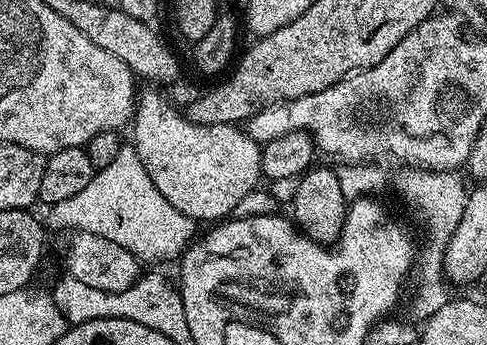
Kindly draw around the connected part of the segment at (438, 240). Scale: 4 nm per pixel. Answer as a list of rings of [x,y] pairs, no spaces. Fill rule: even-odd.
[[[402,169],[398,175],[398,191],[406,198],[410,207],[418,210],[422,223],[426,226],[426,244],[421,244],[417,256],[416,279],[418,275],[418,296],[410,303],[410,311],[415,320],[425,321],[438,309],[444,307],[450,299],[447,280],[442,273],[442,254],[446,252],[446,242],[452,233],[456,233],[456,225],[460,225],[460,216],[464,214],[464,205],[468,187],[462,184],[458,171],[428,171],[425,169]]]

